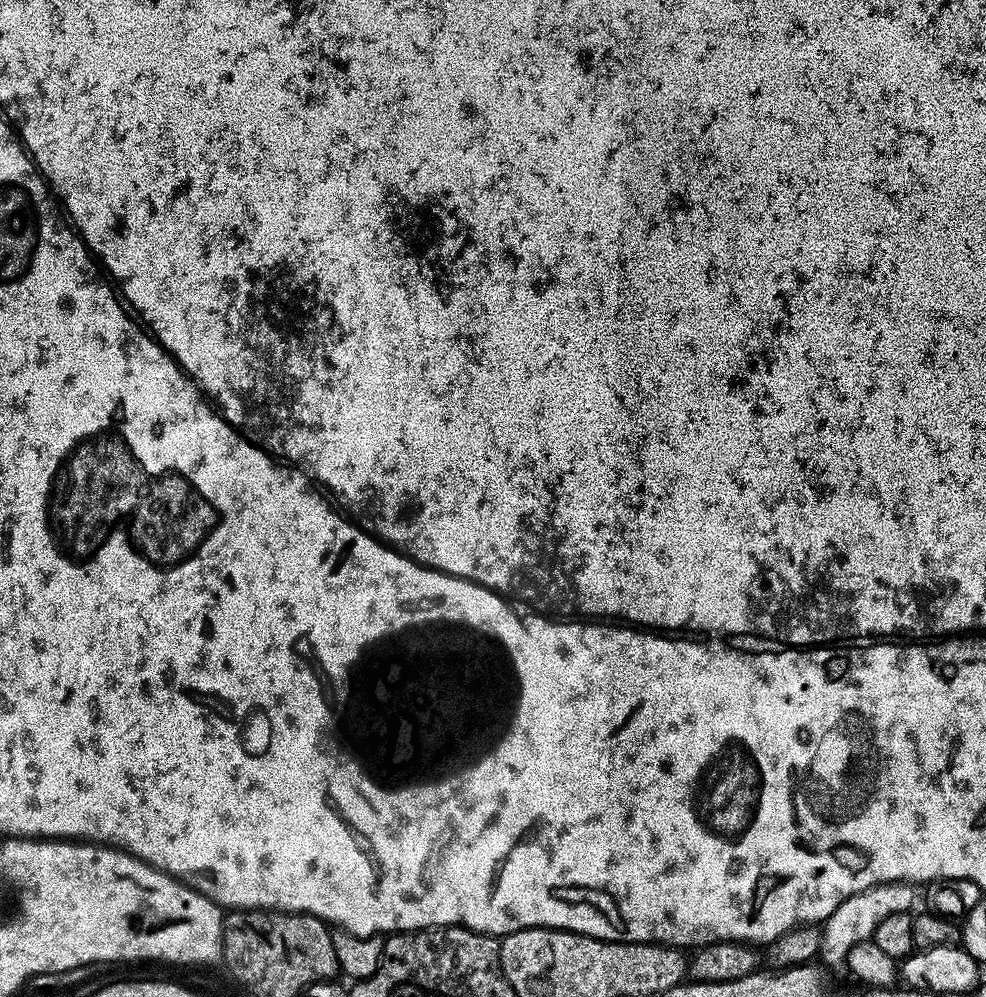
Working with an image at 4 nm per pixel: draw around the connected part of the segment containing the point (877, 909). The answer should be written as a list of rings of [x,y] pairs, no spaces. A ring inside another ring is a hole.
[[[909,883],[880,884],[877,888],[871,888],[868,892],[842,902],[842,906],[838,906],[836,913],[823,925],[824,944],[820,948],[822,960],[832,968],[838,967],[839,964],[847,965],[849,954],[859,944],[869,943],[875,937],[878,926],[886,922],[886,918],[894,918],[894,914],[913,911],[916,892],[917,889]]]

